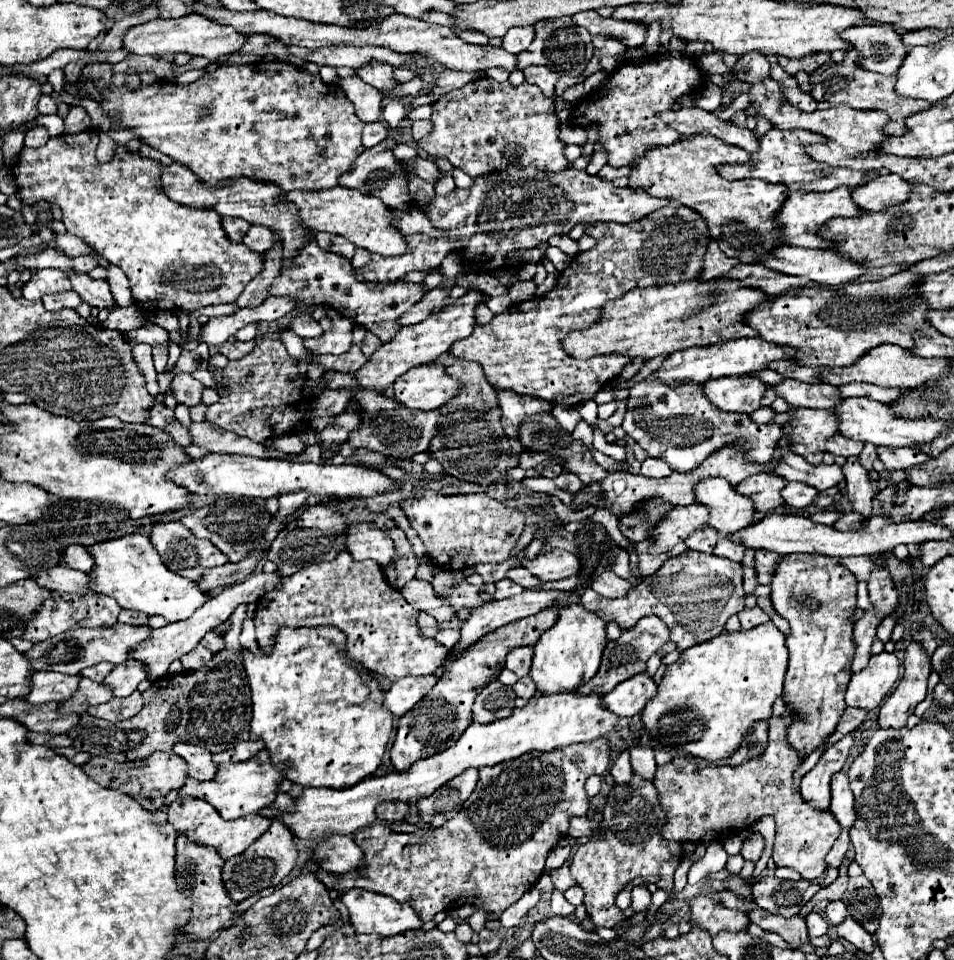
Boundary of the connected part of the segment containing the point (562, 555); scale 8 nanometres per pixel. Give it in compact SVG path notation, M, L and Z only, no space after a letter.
M551 549L539 553L535 559L523 559L521 567L529 569L529 573L539 581L559 581L577 575L581 571L581 561L565 549Z

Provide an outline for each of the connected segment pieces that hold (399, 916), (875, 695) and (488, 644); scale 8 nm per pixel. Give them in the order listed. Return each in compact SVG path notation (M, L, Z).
M349 889L341 895L341 901L349 909L349 919L357 933L399 935L423 927L417 911L407 901L397 903L387 895L365 889Z
M893 653L873 655L865 669L853 673L845 701L849 707L871 711L883 703L899 679L899 661Z
M551 605L533 617L525 617L515 621L513 625L505 625L497 629L497 633L489 633L485 641L469 647L461 657L447 661L443 665L443 675L439 677L437 685L411 709L399 719L397 739L391 747L391 761L397 771L409 769L417 759L429 757L433 753L441 753L447 747L455 745L461 733L471 725L471 705L479 691L493 681L505 665L505 655L519 647L519 645L535 645L539 635L547 631L559 619L559 609Z

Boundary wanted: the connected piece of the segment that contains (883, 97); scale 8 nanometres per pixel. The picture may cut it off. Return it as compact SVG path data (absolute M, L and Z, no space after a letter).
M829 61L821 69L811 73L811 97L815 101L829 101L831 105L849 103L853 109L861 109L861 111L881 109L889 115L889 123L883 131L889 135L901 135L901 133L905 133L905 117L909 117L921 109L927 109L931 103L897 97L897 93L893 93L893 81L895 81L895 77L881 77L877 73L863 71L855 65L853 67L839 67L839 63Z

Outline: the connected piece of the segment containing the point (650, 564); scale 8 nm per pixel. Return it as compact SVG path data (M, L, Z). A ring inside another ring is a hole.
M643 541L639 543L639 571L641 571L641 577L647 577L647 575L653 575L665 561L665 555L649 555L647 553L649 549L649 541Z

